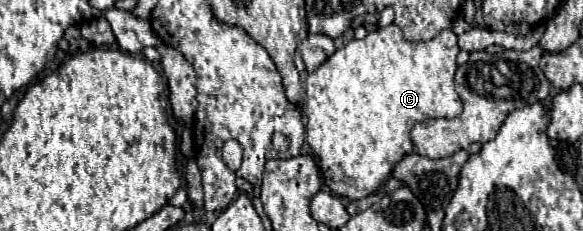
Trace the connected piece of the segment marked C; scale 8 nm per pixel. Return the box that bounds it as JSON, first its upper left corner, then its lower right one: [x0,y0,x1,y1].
[303,25,461,201]

